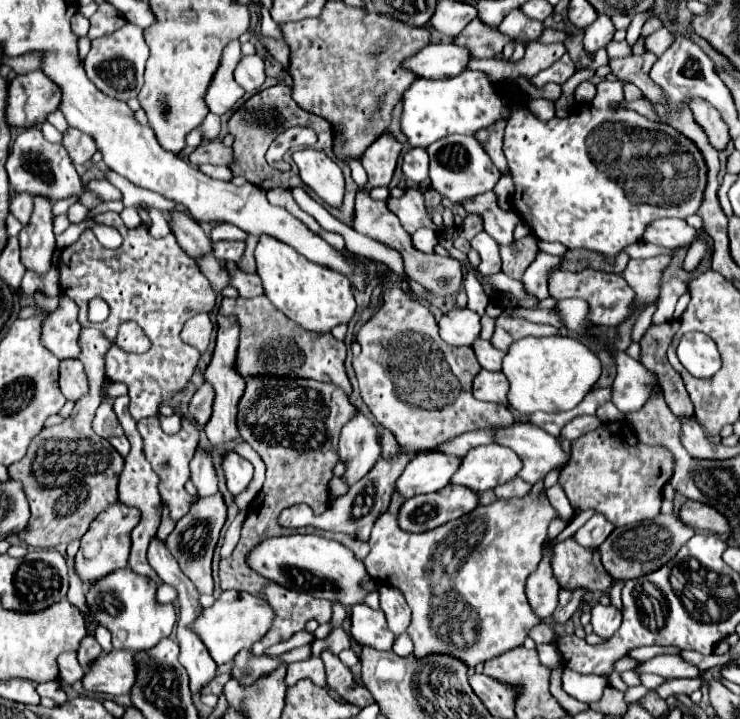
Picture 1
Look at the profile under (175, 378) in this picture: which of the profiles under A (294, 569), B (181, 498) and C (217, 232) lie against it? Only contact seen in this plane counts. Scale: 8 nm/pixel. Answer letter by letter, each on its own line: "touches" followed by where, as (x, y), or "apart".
A: apart
B: touches (146, 417)
C: apart

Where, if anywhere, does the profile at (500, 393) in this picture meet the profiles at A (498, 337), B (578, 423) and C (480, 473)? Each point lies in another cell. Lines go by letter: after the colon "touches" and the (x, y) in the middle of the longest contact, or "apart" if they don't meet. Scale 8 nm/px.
A: apart
B: apart
C: apart

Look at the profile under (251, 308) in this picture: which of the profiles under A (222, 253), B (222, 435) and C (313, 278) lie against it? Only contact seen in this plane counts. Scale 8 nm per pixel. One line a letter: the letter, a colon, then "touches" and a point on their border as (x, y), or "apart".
A: apart
B: touches (237, 343)
C: touches (293, 319)

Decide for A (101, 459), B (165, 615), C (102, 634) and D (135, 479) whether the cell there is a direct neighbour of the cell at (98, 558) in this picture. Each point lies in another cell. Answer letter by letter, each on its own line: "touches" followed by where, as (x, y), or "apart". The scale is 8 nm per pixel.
A: touches (96, 517)
B: touches (105, 575)
C: apart
D: touches (132, 528)

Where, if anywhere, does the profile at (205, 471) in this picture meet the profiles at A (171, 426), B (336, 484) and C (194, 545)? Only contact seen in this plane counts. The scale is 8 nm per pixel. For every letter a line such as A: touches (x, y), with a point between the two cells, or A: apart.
A: apart
B: apart
C: touches (206, 495)

